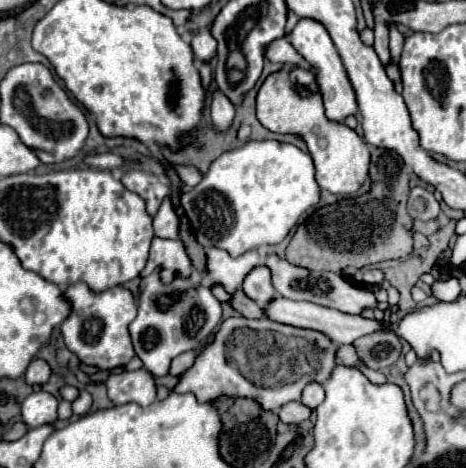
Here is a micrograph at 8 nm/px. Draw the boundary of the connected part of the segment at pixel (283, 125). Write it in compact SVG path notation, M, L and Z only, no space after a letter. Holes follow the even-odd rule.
M294 68L290 72L282 70L278 74L272 74L266 78L266 82L260 86L258 98L256 98L256 114L258 120L272 132L282 132L282 134L298 134L306 140L310 156L316 166L316 182L320 184L322 190L328 190L332 194L354 194L360 190L364 180L368 178L368 164L370 164L370 152L366 142L348 126L330 122L324 116L324 106L322 106L322 96L316 88L314 74L304 68ZM302 84L306 86L312 96L302 98L294 86Z

